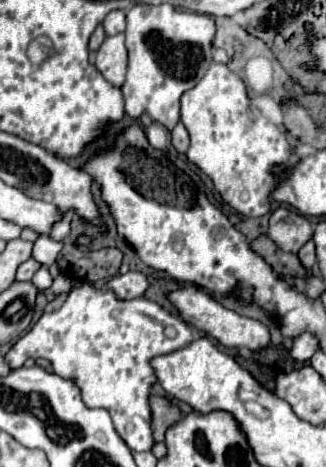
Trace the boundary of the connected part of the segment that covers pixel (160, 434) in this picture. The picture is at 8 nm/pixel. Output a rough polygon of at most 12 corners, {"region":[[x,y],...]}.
{"region":[[152,395],[152,431],[164,443],[168,427],[182,419],[180,409],[166,397]]}

